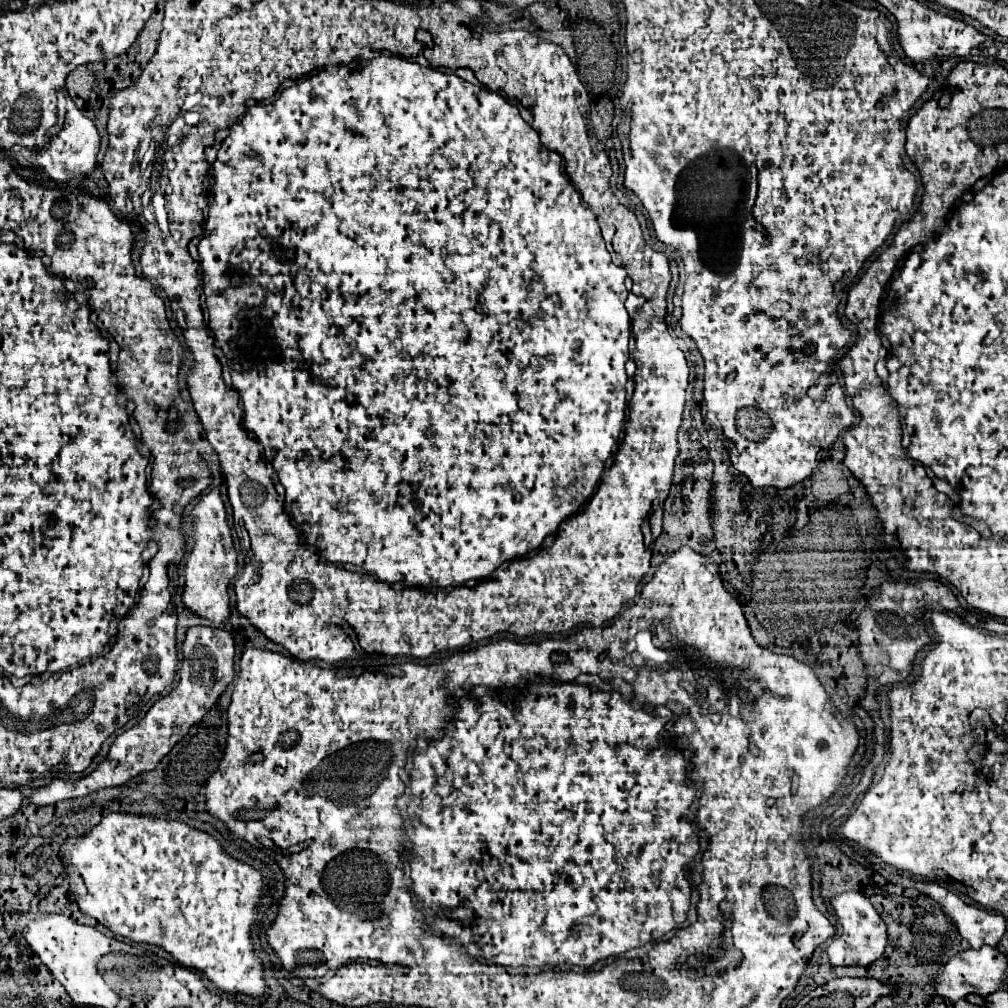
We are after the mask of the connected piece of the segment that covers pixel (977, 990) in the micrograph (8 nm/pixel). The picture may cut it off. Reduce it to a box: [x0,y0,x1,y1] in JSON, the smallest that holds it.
[933,946,1007,1000]

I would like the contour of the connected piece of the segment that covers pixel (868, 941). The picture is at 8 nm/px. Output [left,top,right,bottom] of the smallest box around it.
[827,892,887,966]

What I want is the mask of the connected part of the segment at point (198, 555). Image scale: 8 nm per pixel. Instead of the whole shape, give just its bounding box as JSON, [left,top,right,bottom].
[183,488,237,624]

